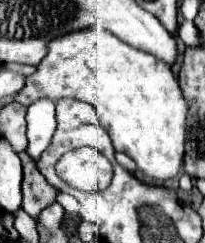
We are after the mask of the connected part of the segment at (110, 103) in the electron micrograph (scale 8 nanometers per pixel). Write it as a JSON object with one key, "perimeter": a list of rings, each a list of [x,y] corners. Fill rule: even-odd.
{"perimeter":[[[86,28],[84,32],[72,32],[72,36],[60,36],[60,40],[52,40],[52,44],[48,46],[48,56],[38,64],[36,74],[26,78],[26,86],[16,96],[16,100],[24,106],[30,106],[44,96],[52,98],[54,102],[64,96],[88,102],[96,108],[98,122],[110,134],[114,148],[128,154],[136,162],[144,178],[160,184],[176,178],[184,160],[188,102],[184,100],[180,84],[170,66],[164,60],[130,44],[124,44],[120,38],[98,28]]]}

